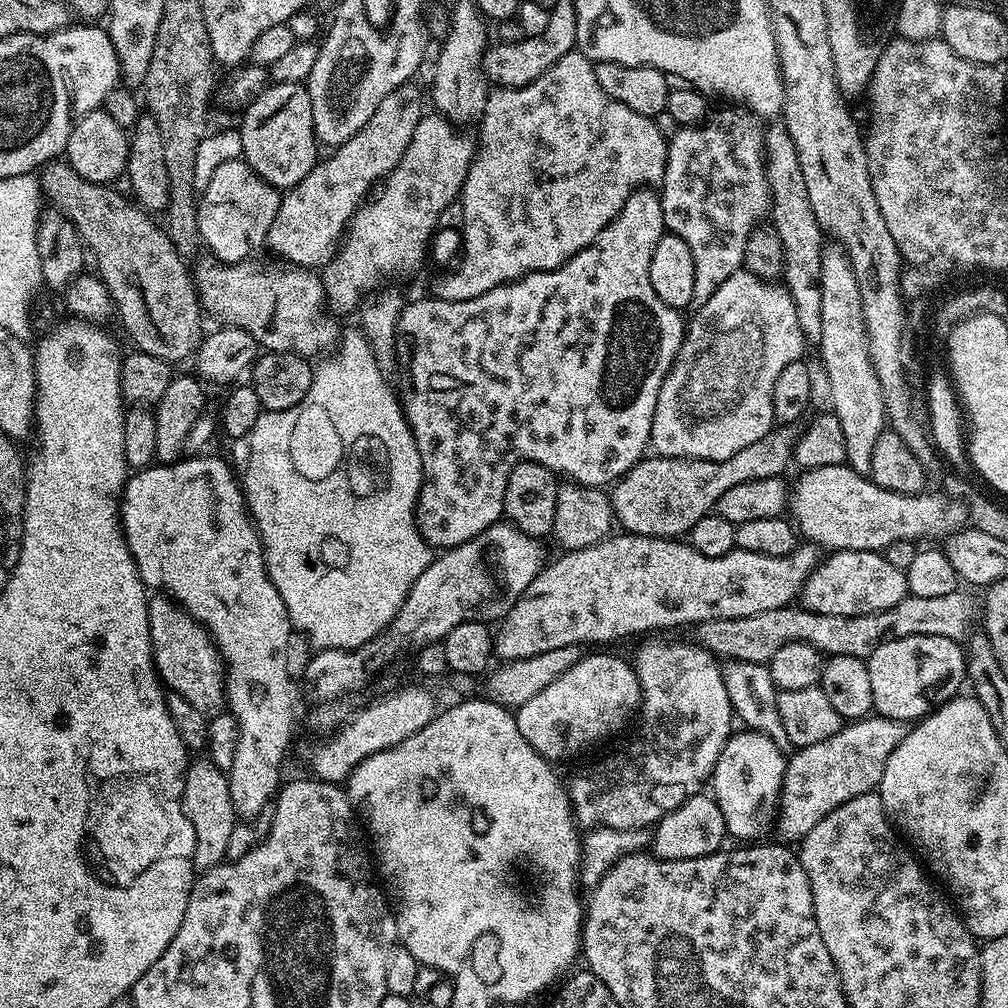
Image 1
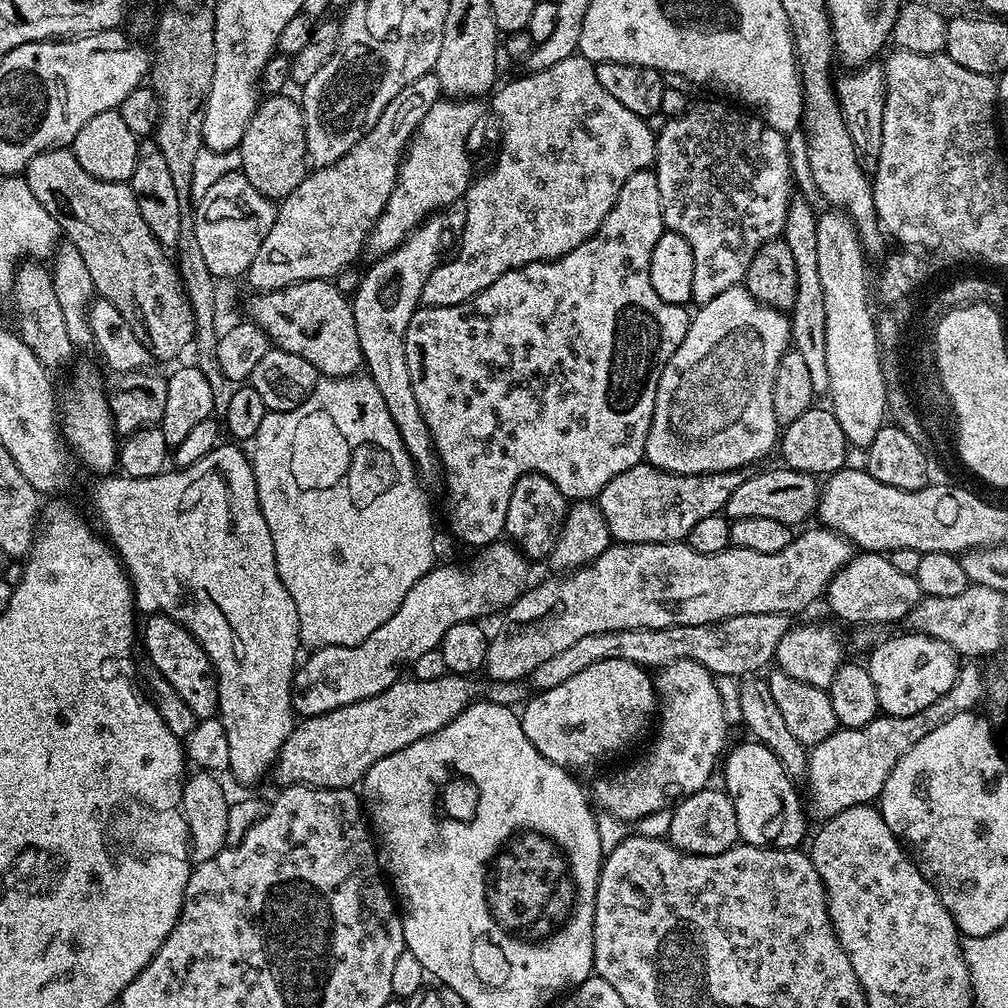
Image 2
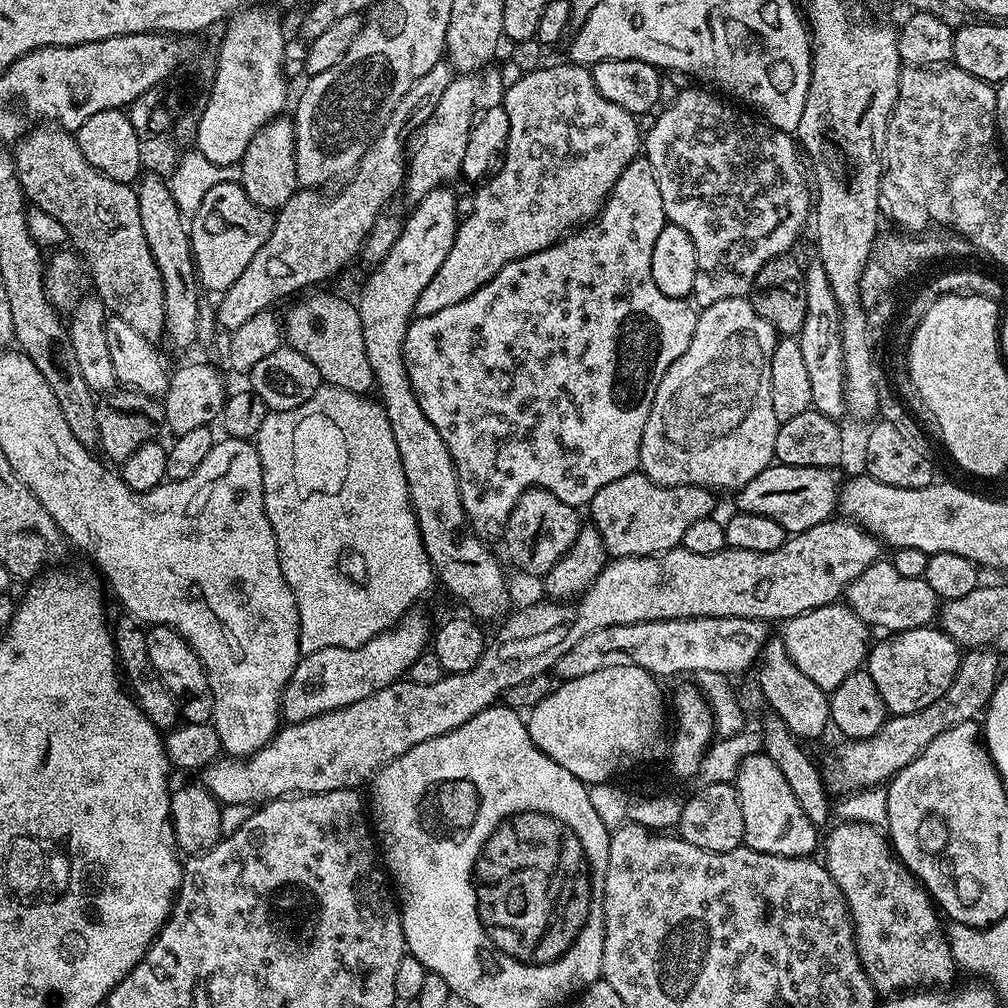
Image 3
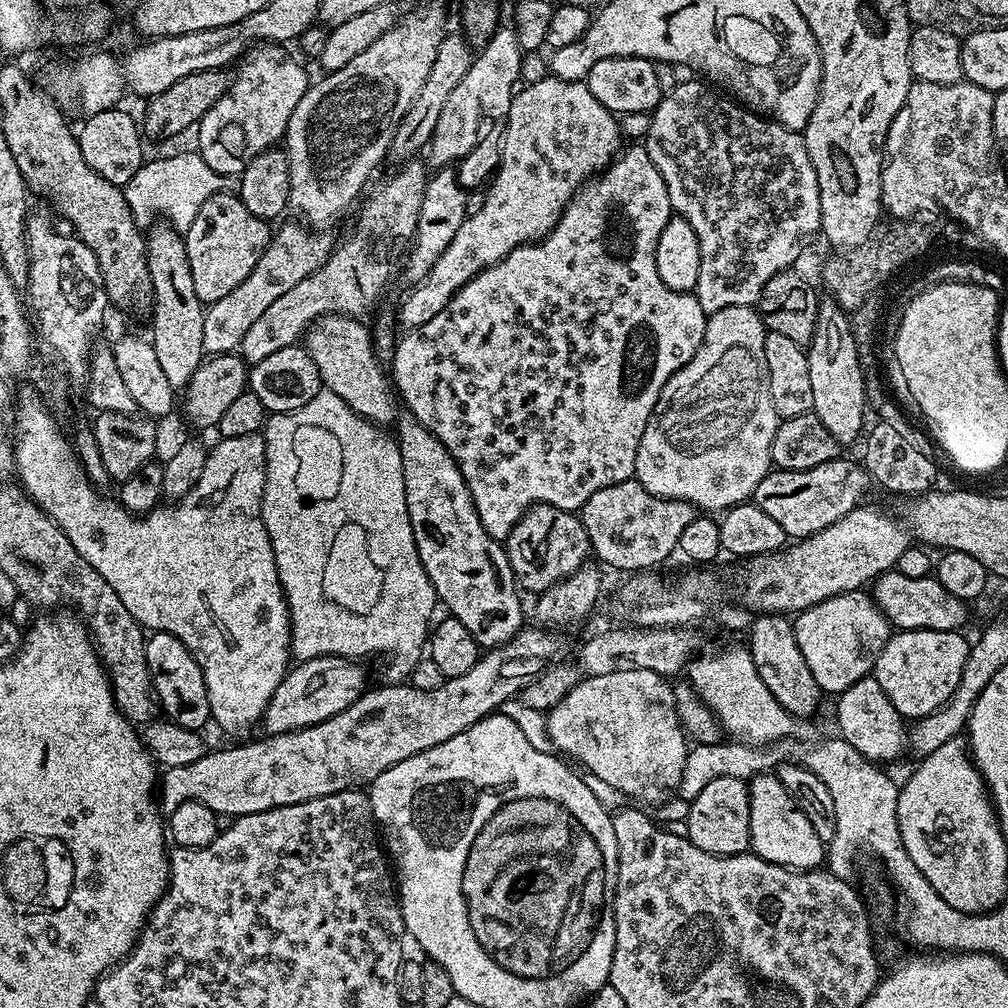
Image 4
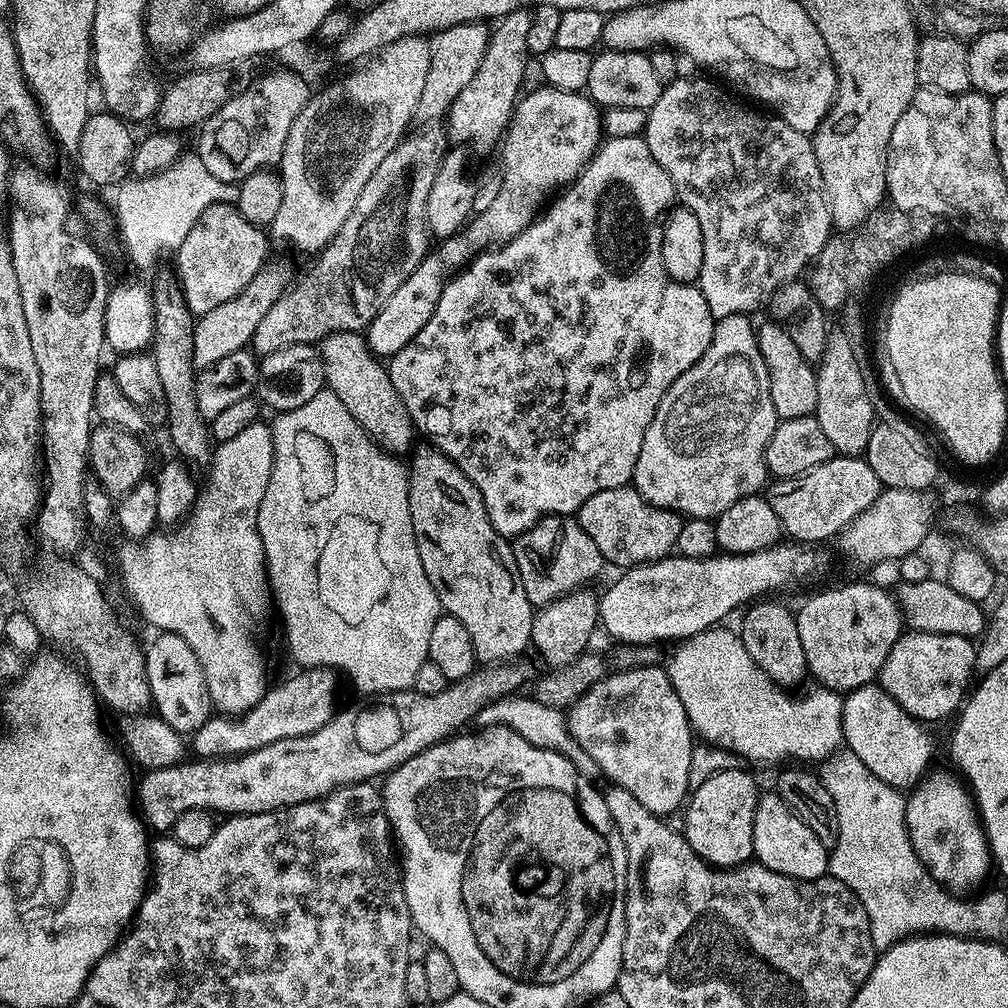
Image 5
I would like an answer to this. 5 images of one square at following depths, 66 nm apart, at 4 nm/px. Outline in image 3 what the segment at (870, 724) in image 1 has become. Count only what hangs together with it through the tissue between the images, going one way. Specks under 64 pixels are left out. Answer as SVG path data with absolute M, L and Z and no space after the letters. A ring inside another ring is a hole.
M991 648L965 651L961 655L954 682L950 682L950 690L946 690L938 702L910 714L889 715L880 731L865 740L845 739L836 757L822 768L829 793L847 794L859 792L862 788L887 785L907 764L914 762L914 758L921 756L926 746L938 738L938 734L967 720L975 721L987 709L996 689L996 681L1002 675L999 659L1001 657Z

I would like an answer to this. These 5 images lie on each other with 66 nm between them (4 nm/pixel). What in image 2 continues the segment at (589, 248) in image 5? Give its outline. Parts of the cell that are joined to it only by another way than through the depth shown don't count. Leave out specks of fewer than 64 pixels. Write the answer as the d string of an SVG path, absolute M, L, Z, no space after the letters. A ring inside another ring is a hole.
M645 170L632 174L622 186L600 229L586 242L582 242L582 246L570 250L570 254L557 260L515 268L502 274L498 282L479 292L472 300L441 308L421 306L416 309L414 318L410 318L410 326L406 326L406 366L410 366L410 382L414 386L418 410L422 412L436 447L442 480L444 476L444 492L448 495L448 524L462 543L475 546L494 544L505 535L504 523L506 510L510 506L510 490L514 490L514 482L518 482L518 478L527 472L537 472L550 478L550 482L558 486L564 497L575 502L599 497L610 478L622 474L622 470L630 470L645 459L644 447L654 414L658 378L666 362L670 362L674 350L678 350L682 338L686 338L690 319L690 312L687 312L689 309L685 305L662 302L654 286L650 286L650 254L654 254L654 245L665 231L662 198L658 194L655 171Z

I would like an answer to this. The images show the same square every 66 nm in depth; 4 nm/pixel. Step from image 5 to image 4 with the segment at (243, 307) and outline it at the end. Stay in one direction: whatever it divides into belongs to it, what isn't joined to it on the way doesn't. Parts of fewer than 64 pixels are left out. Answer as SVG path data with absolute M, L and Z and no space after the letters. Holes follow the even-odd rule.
M284 224L280 229L277 227L262 258L258 258L248 277L238 282L238 286L234 286L226 298L218 298L218 302L207 305L202 326L205 353L235 353L242 338L246 338L246 330L254 326L256 319L262 315L262 310L268 309L277 298L282 298L286 290L298 286L302 278L310 278L310 274L314 274L327 262L334 251L334 240L324 230L313 230L300 224Z

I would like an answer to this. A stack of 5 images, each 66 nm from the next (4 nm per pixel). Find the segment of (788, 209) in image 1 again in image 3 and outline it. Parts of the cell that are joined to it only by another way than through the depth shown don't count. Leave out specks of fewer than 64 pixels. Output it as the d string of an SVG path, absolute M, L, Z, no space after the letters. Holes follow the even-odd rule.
M812 258L804 268L804 289L806 290L806 318L802 322L802 330L798 339L802 346L802 355L806 361L806 371L810 377L810 398L812 408L817 412L833 418L845 415L844 407L844 351L842 350L842 334L840 333L840 307L830 290L830 282L826 279L826 270L822 270L822 262Z

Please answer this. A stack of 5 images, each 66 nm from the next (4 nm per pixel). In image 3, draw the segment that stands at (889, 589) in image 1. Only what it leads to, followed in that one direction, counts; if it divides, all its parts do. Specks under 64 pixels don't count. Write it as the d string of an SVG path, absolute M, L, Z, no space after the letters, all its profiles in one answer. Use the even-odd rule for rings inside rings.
M879 558L848 585L846 603L873 629L885 628L885 633L895 634L929 627L937 619L942 601L925 580L906 578L887 559Z

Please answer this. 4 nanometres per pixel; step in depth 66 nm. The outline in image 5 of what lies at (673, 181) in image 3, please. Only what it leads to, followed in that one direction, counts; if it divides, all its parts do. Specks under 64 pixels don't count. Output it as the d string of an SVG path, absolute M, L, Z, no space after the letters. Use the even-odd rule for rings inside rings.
M701 78L676 79L669 84L663 85L660 89L658 102L647 109L648 120L645 123L643 137L648 144L650 154L654 154L654 162L666 170L670 182L676 191L675 199L683 207L688 208L698 218L698 226L702 226L702 274L698 281L698 287L706 298L706 306L710 306L713 317L742 316L752 314L755 308L763 309L771 300L774 293L784 284L797 279L800 271L807 269L819 255L823 246L834 232L834 225L830 218L828 203L824 197L824 183L822 182L822 170L818 170L818 158L814 158L812 141L807 135L794 130L785 120L775 114L765 114L763 111L751 112L743 108L736 100L731 100L725 89L719 83L711 79L700 80Z

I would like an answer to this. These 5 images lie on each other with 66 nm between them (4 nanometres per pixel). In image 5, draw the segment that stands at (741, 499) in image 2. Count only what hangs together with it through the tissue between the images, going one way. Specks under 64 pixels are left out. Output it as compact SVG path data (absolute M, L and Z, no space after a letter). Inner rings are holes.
M833 454L822 466L814 466L797 476L785 480L777 479L772 489L767 489L766 495L774 514L778 514L778 522L785 533L788 532L793 541L803 542L809 546L815 545L816 540L830 541L837 537L852 520L858 518L877 498L882 491L878 474L870 470L867 459L858 456L841 456Z

